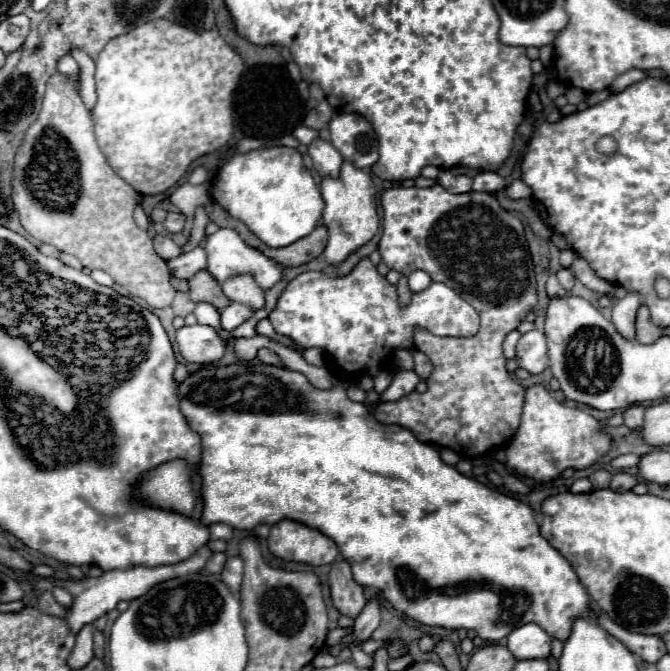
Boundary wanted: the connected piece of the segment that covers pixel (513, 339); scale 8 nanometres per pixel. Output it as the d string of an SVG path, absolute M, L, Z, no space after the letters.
M514 330L506 337L506 341L504 341L504 356L506 359L515 358L515 347L520 337L521 333L517 330Z

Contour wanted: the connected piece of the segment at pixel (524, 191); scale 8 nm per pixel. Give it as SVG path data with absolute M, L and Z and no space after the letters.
M514 181L512 185L508 185L508 187L506 187L506 193L508 193L510 199L532 197L532 189L530 189L526 183L522 183L522 181Z

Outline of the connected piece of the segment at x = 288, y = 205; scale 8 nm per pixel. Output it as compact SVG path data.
M270 147L256 149L246 155L236 155L224 161L212 183L212 197L220 203L232 217L244 221L244 225L268 247L286 247L302 237L306 237L322 217L322 197L312 179L312 175L302 167L302 155L296 149L288 147Z

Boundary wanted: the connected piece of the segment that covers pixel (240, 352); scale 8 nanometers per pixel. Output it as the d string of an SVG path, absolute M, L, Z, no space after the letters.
M250 337L250 339L238 339L234 343L234 351L238 361L252 361L256 357L256 351L260 347L268 347L268 349L276 349L278 345L268 339L268 337Z

